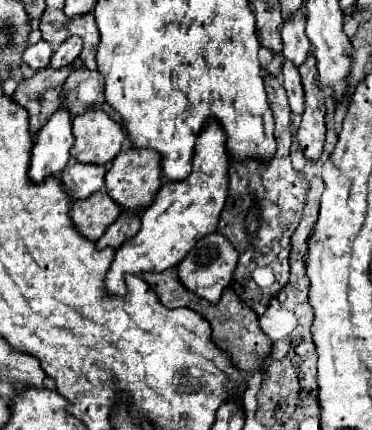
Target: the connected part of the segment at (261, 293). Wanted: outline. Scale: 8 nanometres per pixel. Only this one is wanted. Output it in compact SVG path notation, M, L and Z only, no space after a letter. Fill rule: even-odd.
M266 75L264 77L264 87L268 93L268 103L270 109L274 113L276 119L276 153L272 159L260 161L254 157L242 159L242 161L232 161L230 163L230 195L226 201L226 207L220 215L220 223L218 223L218 233L224 235L234 249L240 253L238 259L238 267L234 271L234 281L232 281L232 289L238 293L238 297L248 303L250 309L254 309L258 315L262 315L270 303L270 299L274 295L278 295L282 291L282 287L288 281L288 253L290 253L290 235L294 233L294 229L300 223L302 217L302 207L304 207L304 199L306 199L306 191L308 191L308 183L304 183L304 177L300 173L296 173L292 169L290 163L290 145L292 145L292 133L290 133L290 107L288 107L288 99L286 99L286 91L280 83L278 77L274 75ZM252 205L260 207L260 231L258 237L252 245L248 233L244 231L244 215L248 213L248 207ZM270 265L276 277L276 283L262 289L254 283L252 279L252 271L256 267L264 267Z

